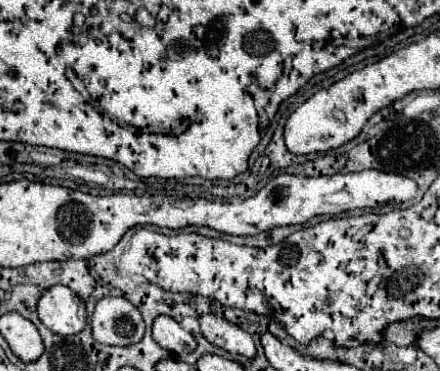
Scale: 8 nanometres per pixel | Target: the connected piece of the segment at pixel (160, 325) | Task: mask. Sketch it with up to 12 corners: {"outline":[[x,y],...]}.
{"outline":[[168,315],[154,319],[152,337],[174,353],[196,349],[192,333]]}

